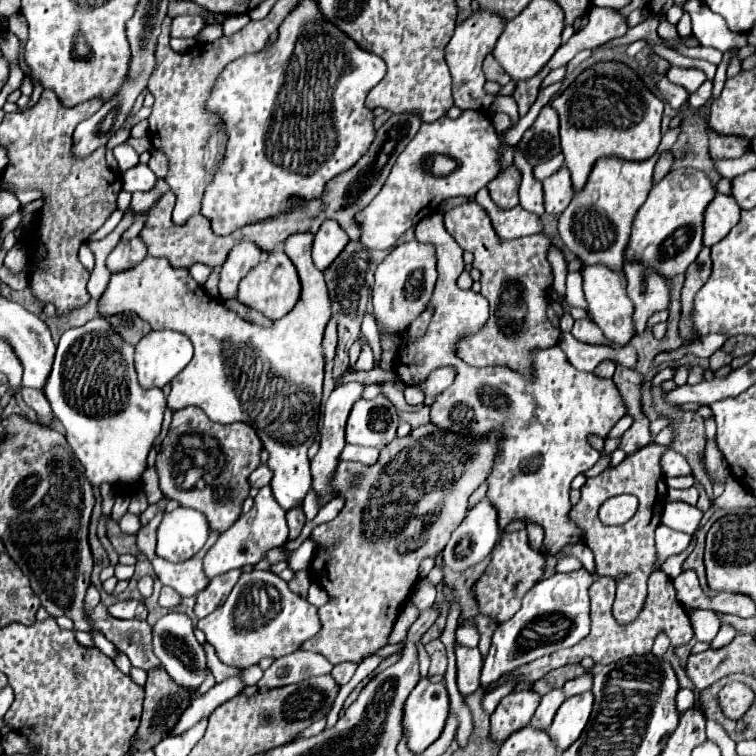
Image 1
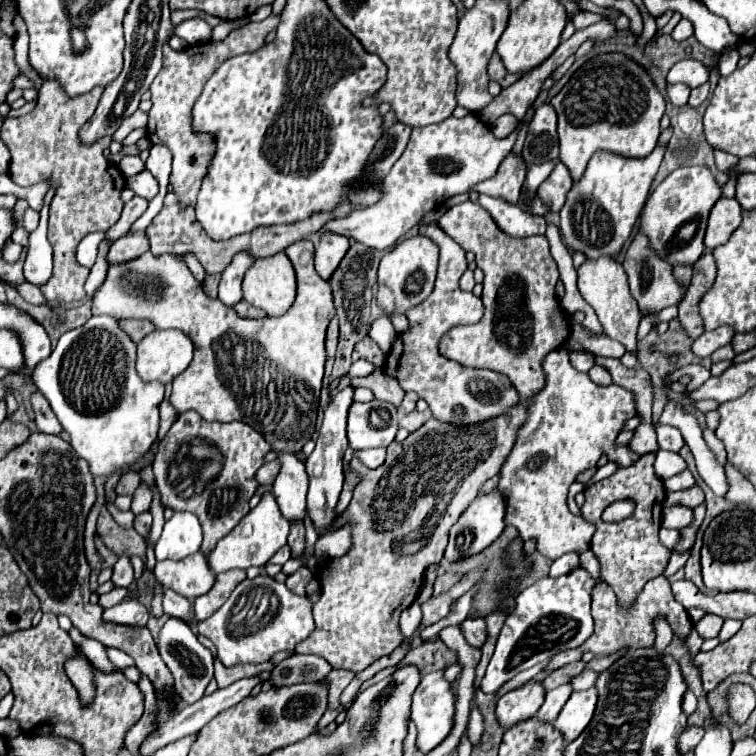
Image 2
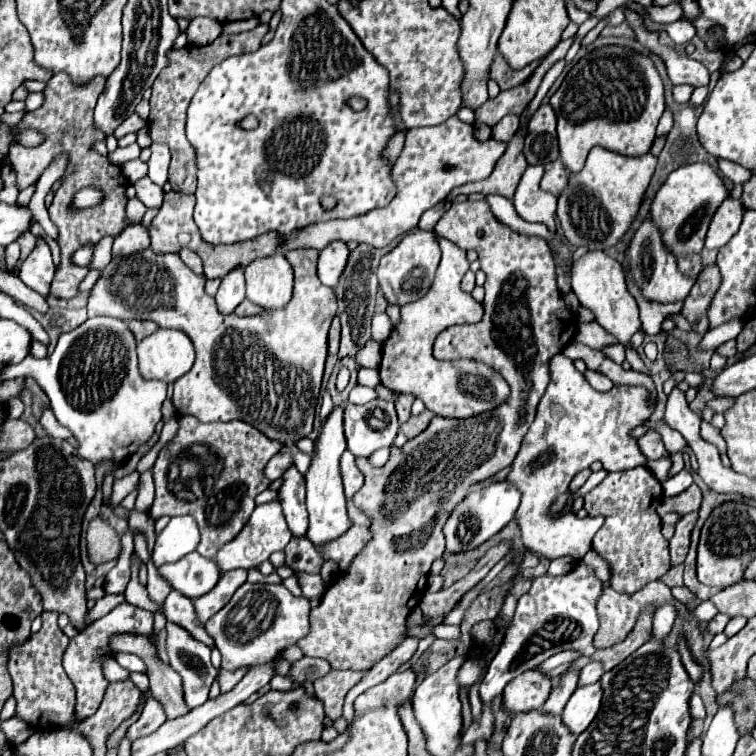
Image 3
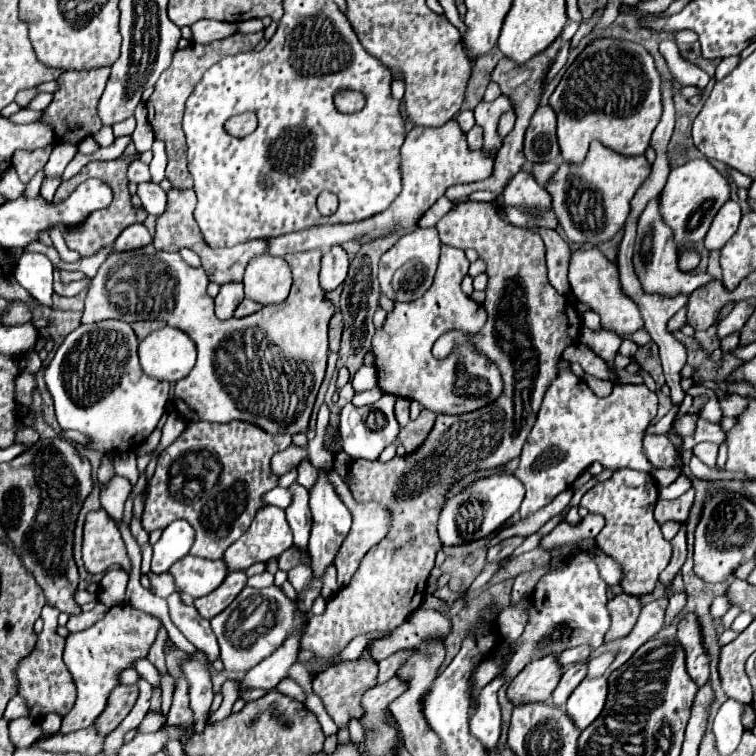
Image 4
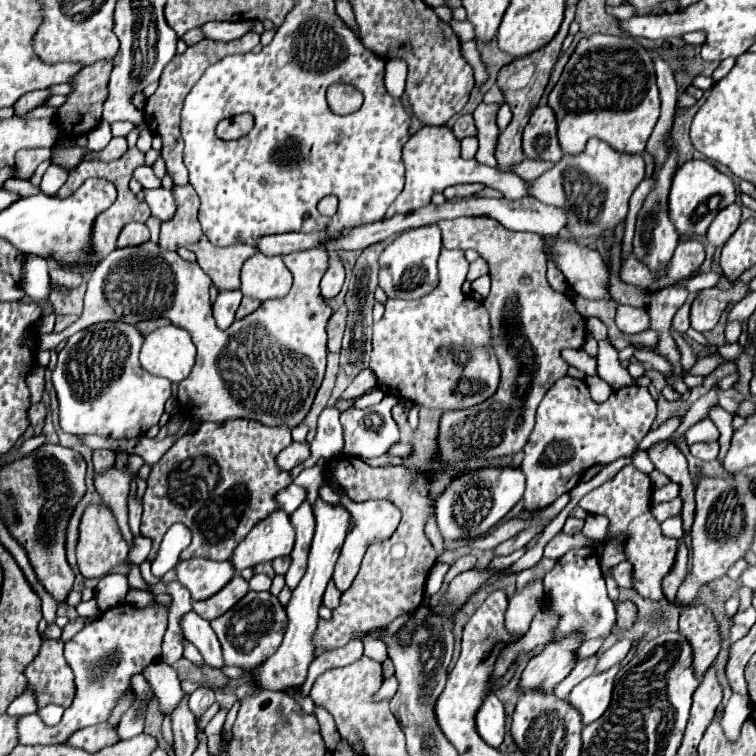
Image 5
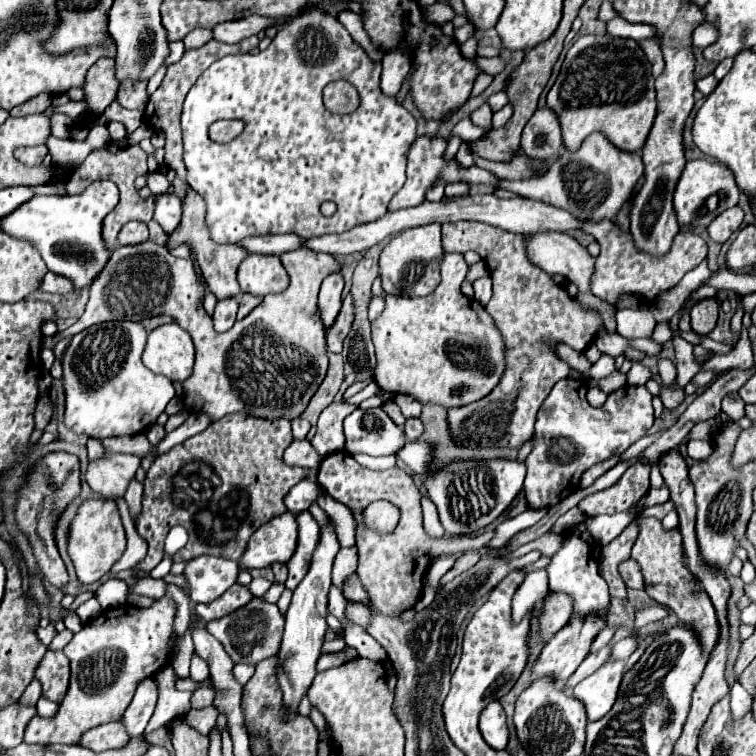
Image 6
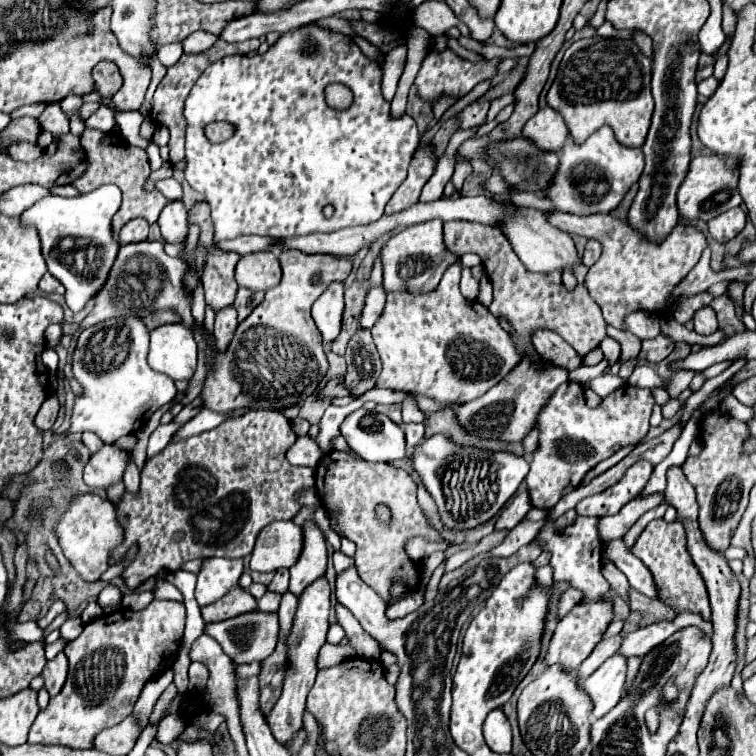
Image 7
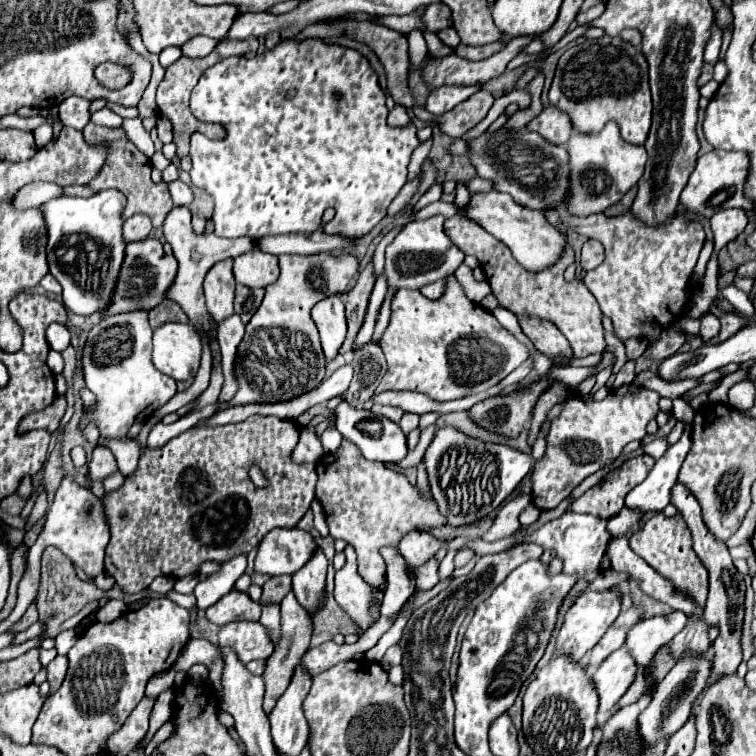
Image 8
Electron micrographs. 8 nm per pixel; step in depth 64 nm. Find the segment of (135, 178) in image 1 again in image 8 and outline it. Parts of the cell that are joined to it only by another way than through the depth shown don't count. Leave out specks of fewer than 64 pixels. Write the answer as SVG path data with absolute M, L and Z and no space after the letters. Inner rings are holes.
M174 206L168 216L164 218L164 224L162 224L162 232L164 232L164 240L174 248L174 256L178 260L178 276L168 292L168 298L178 302L182 306L182 310L188 314L190 322L192 324L200 324L204 334L206 334L206 340L210 336L208 332L208 312L206 312L206 306L204 306L204 294L202 294L202 280L206 276L206 272L214 266L214 262L220 262L220 260L226 260L226 258L236 258L244 252L250 252L250 250L256 250L256 238L250 238L250 236L242 236L242 238L234 238L234 240L222 240L214 234L202 234L202 236L196 236L192 232L192 226L190 226L190 210L186 206Z

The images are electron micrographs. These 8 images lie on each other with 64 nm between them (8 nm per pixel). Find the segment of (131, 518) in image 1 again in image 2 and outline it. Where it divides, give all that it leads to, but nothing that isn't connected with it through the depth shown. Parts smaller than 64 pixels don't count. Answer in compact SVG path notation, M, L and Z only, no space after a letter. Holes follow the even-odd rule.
M106 499L106 507L119 525L126 529L133 527L135 515L131 510L122 512L116 508L114 501L108 499Z

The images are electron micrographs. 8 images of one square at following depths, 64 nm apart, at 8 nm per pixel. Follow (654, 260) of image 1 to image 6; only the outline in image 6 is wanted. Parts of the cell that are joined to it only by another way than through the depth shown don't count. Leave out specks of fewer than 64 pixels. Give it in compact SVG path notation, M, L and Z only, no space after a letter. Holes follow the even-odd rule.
M708 160L686 162L686 168L674 190L674 212L680 226L708 226L718 214L726 208L738 204L740 192L734 180L734 174L724 166Z

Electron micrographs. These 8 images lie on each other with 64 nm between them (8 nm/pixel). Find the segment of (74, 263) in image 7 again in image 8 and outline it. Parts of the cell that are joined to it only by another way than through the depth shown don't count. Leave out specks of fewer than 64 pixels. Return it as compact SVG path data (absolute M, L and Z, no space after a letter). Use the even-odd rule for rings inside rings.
M108 188L100 190L90 198L72 198L72 196L58 196L54 200L44 202L38 210L46 224L48 244L48 266L50 274L60 282L64 288L62 298L64 306L74 314L94 314L106 306L106 300L110 298L110 292L114 288L114 276L118 276L118 264L122 264L126 242L122 240L122 208L126 204L126 196L120 190Z

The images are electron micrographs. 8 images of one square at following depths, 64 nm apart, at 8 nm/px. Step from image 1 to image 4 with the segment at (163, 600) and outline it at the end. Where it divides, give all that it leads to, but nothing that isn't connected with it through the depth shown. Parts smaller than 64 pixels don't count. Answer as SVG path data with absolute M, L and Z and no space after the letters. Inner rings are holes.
M174 592L166 598L168 608L170 608L170 618L174 622L174 626L202 652L206 652L206 656L214 662L218 658L218 642L216 636L210 628L210 622L200 618L194 606L188 606L182 602L180 594Z

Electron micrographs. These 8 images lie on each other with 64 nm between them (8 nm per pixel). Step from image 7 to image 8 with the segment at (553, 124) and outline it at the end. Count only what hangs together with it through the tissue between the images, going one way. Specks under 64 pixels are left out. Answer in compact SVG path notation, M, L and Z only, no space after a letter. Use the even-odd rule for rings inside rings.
M554 106L544 108L532 122L528 122L526 128L530 132L538 132L544 140L548 140L550 144L556 144L556 146L564 146L572 134L570 118Z

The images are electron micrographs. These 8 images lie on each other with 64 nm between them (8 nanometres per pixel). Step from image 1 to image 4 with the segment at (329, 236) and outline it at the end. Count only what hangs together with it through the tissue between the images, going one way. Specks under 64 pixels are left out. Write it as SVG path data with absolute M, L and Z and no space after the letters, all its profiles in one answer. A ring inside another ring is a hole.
M334 246L330 248L330 252L326 252L322 256L322 270L320 270L320 286L330 292L334 288L338 288L348 272L348 264L350 258L346 254L346 250L342 246Z

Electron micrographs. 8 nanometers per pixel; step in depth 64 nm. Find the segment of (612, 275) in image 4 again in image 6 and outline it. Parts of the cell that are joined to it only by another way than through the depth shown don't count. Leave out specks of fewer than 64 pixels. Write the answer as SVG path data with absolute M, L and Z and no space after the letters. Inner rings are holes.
M546 232L546 234L528 236L528 256L530 256L530 262L534 262L536 266L542 266L548 274L558 272L568 282L576 284L580 292L590 292L596 258L576 238L562 232ZM644 306L640 310L618 310L618 334L624 338L650 338L656 326L652 312Z

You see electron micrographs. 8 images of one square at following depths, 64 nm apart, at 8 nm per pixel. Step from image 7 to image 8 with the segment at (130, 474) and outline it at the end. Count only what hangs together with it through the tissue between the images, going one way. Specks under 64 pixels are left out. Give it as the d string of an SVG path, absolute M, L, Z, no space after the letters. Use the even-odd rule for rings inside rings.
M102 436L98 439L99 446L110 446L112 452L116 454L116 461L119 471L123 476L130 476L136 472L136 466L138 466L138 460L140 458L140 450L138 450L138 444L130 438L121 439L107 439Z

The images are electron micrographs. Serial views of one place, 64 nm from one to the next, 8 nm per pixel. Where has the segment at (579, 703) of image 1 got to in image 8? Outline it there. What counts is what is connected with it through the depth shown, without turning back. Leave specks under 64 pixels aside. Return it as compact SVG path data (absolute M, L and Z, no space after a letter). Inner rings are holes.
M622 646L618 652L610 654L598 670L592 674L592 684L598 692L600 704L598 704L598 714L606 714L628 690L630 682L634 680L634 658L628 654L628 650Z

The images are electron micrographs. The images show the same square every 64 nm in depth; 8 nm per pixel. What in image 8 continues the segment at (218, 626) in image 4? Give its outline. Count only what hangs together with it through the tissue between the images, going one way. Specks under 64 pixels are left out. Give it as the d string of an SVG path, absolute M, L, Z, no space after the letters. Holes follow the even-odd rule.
M230 622L218 630L218 646L232 648L242 664L250 660L266 660L274 652L274 642L268 634L268 628L260 622Z

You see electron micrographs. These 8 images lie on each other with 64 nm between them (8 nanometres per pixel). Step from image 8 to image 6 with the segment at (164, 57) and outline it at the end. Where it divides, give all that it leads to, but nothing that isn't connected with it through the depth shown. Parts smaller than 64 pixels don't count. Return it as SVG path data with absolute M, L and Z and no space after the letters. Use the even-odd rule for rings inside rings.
M176 41L170 43L170 54L168 55L168 58L166 58L166 62L164 64L166 66L173 64L174 62L177 62L182 58L183 54L185 52L185 46L183 44L183 41Z

